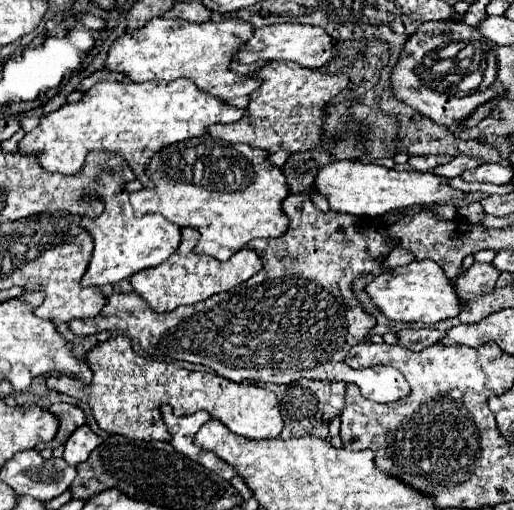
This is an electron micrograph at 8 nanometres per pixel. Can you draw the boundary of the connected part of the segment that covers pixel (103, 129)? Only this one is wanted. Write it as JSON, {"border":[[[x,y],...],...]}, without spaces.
{"border":[[[188,79],[174,81],[146,81],[146,83],[96,83],[76,103],[66,103],[60,109],[42,115],[40,125],[26,133],[18,143],[18,153],[36,155],[40,165],[50,173],[76,175],[92,151],[106,151],[122,157],[144,187],[152,187],[144,175],[148,159],[160,147],[198,137],[206,133],[208,125],[232,123],[244,115],[244,109],[234,109],[224,101],[200,91]]]}

